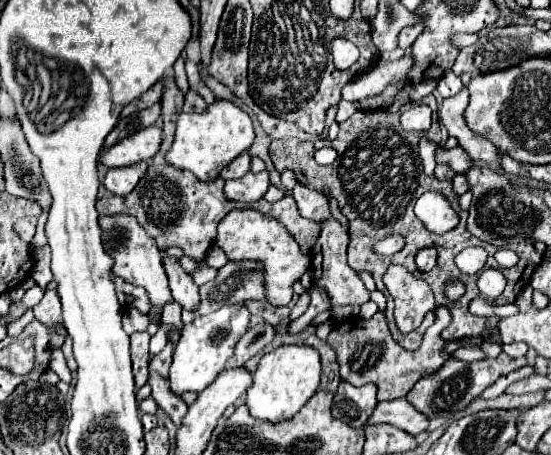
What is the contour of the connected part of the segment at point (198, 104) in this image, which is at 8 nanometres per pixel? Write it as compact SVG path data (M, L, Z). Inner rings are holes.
M188 92L186 94L186 104L184 104L184 108L182 108L184 112L204 112L206 110L206 104L204 104L204 100L196 94L196 92Z

